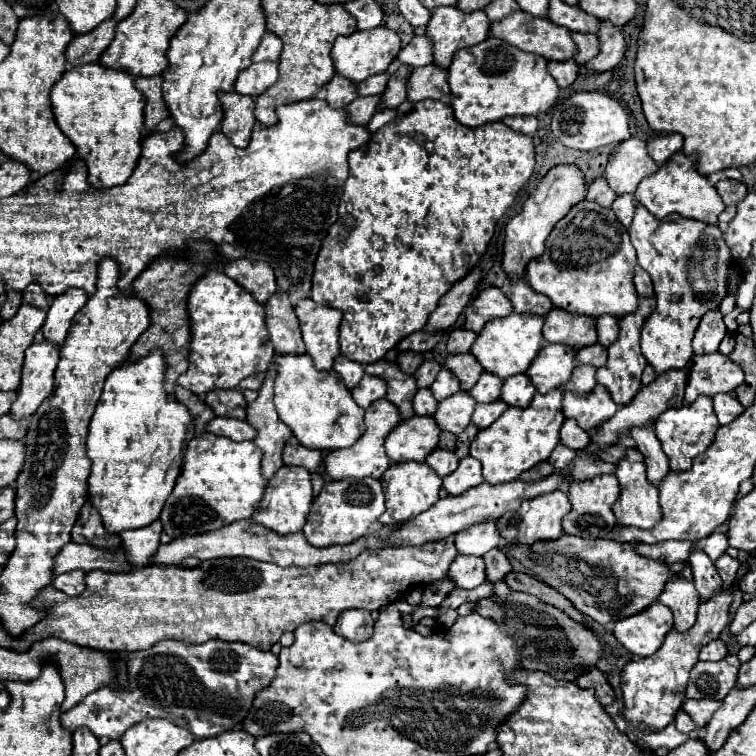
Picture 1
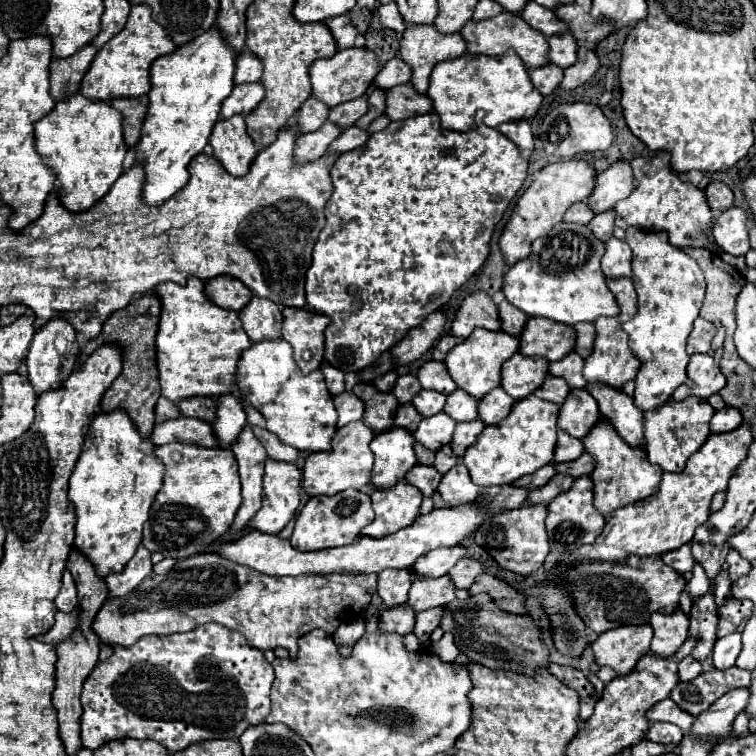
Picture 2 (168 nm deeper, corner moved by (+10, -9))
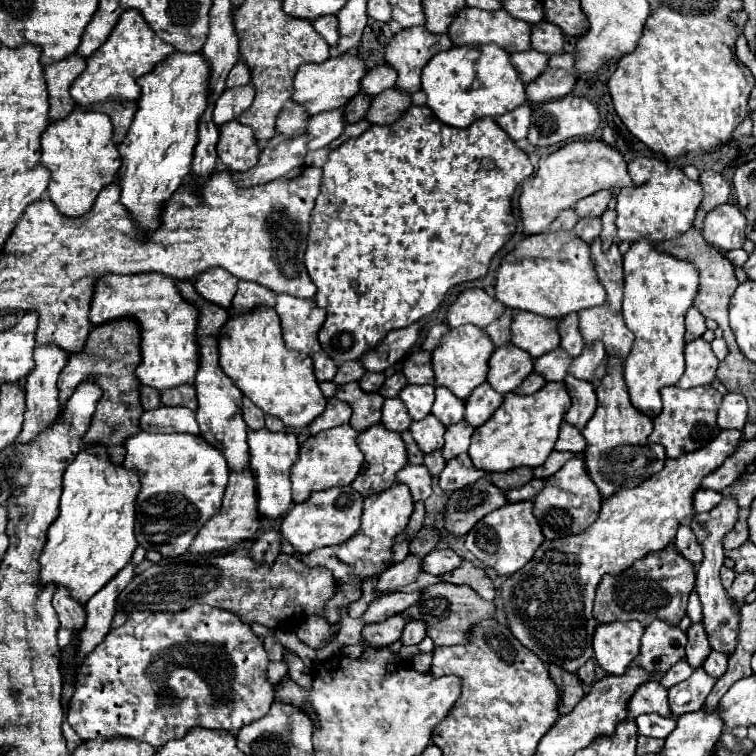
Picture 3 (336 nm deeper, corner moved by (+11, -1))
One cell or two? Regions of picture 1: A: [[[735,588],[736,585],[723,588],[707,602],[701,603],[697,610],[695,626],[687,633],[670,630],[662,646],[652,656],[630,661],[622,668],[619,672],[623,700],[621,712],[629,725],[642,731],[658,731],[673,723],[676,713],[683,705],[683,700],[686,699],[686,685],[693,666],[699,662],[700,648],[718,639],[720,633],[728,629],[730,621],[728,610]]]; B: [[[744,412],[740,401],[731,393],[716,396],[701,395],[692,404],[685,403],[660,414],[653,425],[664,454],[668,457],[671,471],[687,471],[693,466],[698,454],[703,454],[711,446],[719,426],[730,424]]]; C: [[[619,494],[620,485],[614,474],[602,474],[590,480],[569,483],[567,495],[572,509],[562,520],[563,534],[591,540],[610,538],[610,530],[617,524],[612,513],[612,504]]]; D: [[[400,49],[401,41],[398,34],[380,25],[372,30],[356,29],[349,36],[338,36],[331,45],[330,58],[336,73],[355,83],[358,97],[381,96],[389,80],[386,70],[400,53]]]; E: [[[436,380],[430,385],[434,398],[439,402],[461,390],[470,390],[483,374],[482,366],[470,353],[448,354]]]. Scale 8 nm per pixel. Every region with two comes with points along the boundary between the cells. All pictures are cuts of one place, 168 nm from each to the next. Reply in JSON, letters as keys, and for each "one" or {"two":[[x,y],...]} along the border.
{"A":"one","B":{"two":[[713,397],[712,409],[720,425]]},"C":"one","D":{"two":[[385,73],[375,73],[356,85]]},"E":{"two":[[443,367],[455,376],[459,381],[460,388]]}}

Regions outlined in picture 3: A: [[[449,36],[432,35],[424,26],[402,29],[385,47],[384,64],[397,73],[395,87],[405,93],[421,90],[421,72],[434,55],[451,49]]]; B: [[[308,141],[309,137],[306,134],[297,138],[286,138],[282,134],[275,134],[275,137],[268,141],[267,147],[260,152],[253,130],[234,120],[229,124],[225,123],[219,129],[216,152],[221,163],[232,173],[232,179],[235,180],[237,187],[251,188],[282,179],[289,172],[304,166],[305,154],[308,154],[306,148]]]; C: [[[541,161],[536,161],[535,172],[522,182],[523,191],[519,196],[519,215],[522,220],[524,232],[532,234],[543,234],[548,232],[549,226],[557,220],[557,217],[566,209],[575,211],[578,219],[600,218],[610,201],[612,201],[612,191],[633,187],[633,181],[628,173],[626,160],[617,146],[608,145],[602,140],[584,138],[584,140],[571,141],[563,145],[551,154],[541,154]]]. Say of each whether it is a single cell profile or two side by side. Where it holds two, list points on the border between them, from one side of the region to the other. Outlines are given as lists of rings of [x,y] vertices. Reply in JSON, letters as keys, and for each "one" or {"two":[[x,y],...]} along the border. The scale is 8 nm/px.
{"A":"one","B":{"two":[[260,152],[258,161],[247,171],[232,174]]},"C":{"two":[[611,192],[607,189],[593,192],[581,198],[572,207],[572,210]]}}

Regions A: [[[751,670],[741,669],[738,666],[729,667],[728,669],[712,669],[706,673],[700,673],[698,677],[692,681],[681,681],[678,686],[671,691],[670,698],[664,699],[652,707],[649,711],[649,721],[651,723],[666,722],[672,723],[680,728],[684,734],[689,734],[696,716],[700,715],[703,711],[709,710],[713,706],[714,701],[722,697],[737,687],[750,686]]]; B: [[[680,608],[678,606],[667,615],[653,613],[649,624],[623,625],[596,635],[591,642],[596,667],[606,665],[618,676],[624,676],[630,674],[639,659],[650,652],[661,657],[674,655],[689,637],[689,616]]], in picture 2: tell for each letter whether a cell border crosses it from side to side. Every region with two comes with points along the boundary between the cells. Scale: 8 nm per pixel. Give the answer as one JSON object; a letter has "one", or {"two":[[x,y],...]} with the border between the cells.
{"A":{"two":[[670,698],[682,709],[695,716]]},"B":{"two":[[649,623],[653,629],[653,636],[648,648],[650,651]]}}

